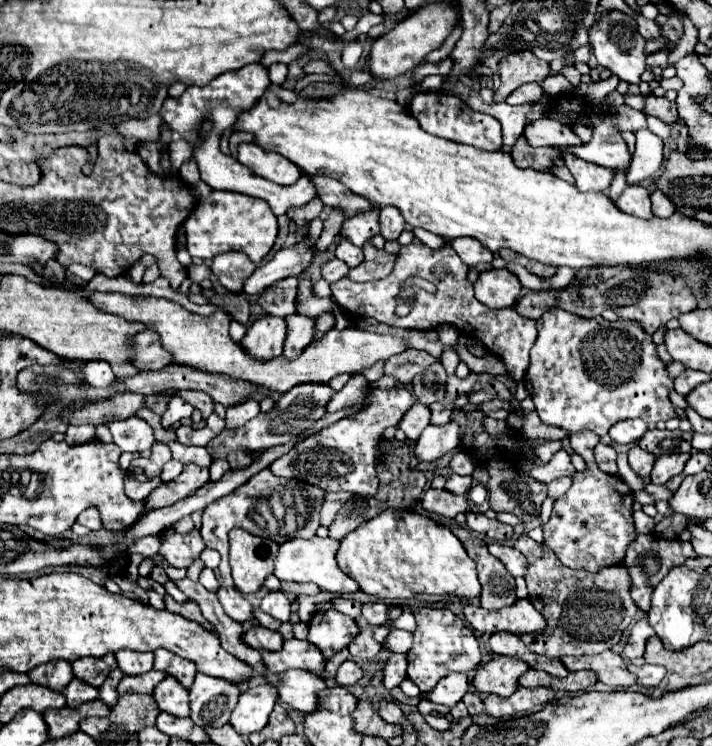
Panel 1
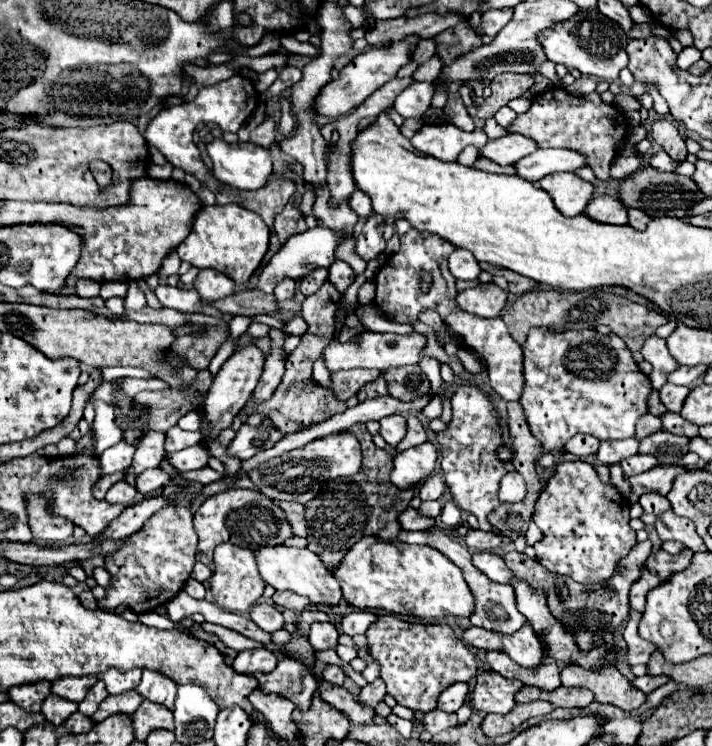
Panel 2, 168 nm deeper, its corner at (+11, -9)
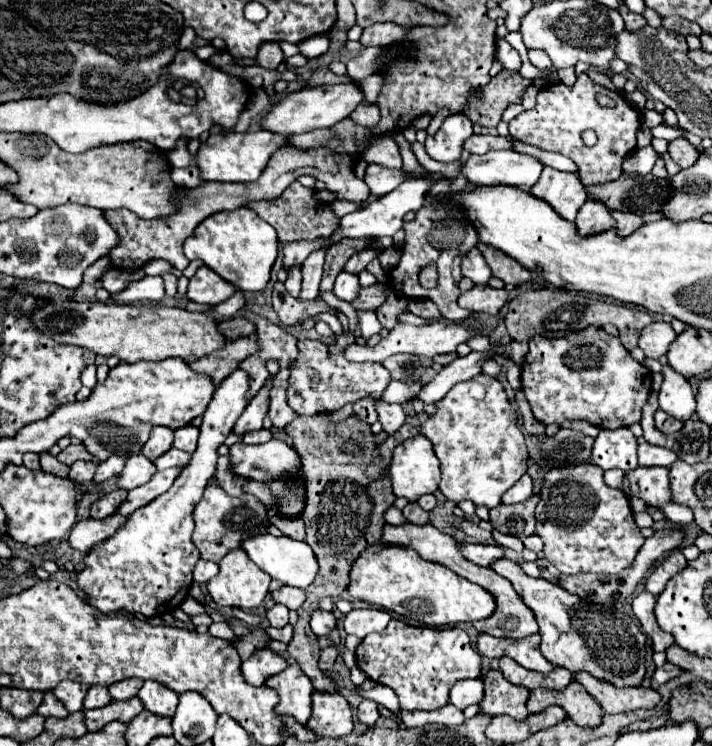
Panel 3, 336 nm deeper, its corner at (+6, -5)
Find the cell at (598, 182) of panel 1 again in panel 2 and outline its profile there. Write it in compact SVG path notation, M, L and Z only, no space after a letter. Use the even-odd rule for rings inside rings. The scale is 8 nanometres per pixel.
M555 172L539 180L539 188L545 190L551 198L555 208L563 216L577 216L583 214L585 204L593 198L593 186L573 172Z

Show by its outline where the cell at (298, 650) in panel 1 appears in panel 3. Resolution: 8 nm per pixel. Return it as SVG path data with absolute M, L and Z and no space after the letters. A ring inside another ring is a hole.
M288 666L280 674L270 676L266 680L266 686L274 688L280 696L280 702L276 706L278 714L290 714L300 724L308 722L312 712L310 696L314 688L312 688L312 680L298 666Z

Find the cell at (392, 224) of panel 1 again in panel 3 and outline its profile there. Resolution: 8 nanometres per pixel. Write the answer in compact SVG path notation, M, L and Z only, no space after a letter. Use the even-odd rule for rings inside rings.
M364 248L362 252L358 252L358 256L352 256L352 258L346 262L344 270L346 270L346 272L352 272L352 274L358 274L358 272L362 272L362 270L366 268L366 264L368 264L370 260L374 260L378 254L380 254L380 252L374 252L372 248Z

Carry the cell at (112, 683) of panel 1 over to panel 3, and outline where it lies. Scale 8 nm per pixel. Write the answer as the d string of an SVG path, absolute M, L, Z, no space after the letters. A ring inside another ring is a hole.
M94 686L88 690L86 698L84 698L84 708L100 708L100 706L106 706L110 702L110 694L108 694L108 688L102 688L102 686Z

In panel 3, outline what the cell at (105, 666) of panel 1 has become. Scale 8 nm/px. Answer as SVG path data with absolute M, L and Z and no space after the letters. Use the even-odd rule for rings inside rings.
M62 680L62 684L58 684L58 688L54 688L56 698L68 708L68 712L76 712L82 710L82 700L88 692L86 684L74 684L72 680Z

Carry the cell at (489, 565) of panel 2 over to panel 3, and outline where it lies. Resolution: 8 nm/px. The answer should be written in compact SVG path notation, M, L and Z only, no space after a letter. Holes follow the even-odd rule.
M468 544L460 546L464 558L478 566L488 566L496 570L500 576L508 578L514 590L520 594L522 602L534 612L536 622L540 626L540 652L554 666L568 668L570 672L586 670L592 676L606 680L614 686L638 686L644 678L644 648L646 636L640 632L638 624L618 608L608 608L600 604L590 604L576 594L558 588L542 578L528 576L516 562L502 558L504 550L500 546L490 544ZM498 560L498 562L494 562Z

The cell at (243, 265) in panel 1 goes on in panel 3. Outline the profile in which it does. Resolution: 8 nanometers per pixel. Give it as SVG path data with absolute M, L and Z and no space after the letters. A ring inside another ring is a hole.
M200 266L198 272L190 278L186 296L196 304L216 306L228 300L234 292L236 292L234 284L226 284L222 276L218 276L216 272L210 272L210 268L206 266Z

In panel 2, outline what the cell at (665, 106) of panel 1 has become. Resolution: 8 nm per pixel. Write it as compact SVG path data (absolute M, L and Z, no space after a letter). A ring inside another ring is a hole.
M663 118L657 120L657 122L653 122L653 126L651 126L651 138L653 138L667 154L671 154L673 160L683 162L683 160L687 158L685 142L683 142L679 130L677 130L671 122L667 122L667 120L663 120Z

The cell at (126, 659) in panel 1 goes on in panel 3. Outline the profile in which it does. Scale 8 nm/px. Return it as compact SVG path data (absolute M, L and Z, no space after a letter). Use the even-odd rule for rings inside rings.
M134 678L134 680L120 680L118 684L110 684L110 696L112 700L130 700L138 694L138 690L142 688L142 680Z

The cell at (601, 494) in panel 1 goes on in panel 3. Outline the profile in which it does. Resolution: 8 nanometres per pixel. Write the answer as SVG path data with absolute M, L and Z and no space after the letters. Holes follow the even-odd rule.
M566 464L546 472L536 506L536 534L544 542L544 556L564 574L616 574L628 568L644 536L634 522L630 498L610 488L594 464Z

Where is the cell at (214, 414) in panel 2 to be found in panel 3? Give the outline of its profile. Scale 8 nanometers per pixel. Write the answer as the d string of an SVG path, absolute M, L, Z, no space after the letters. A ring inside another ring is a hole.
M236 368L226 380L222 380L202 416L198 448L194 450L190 464L174 480L172 488L148 506L130 514L126 526L86 554L84 568L78 572L78 586L90 596L90 604L94 608L100 612L116 612L124 608L142 616L162 616L178 608L188 596L190 586L194 584L192 570L200 560L200 552L192 542L192 514L208 480L214 476L218 446L224 444L248 404L248 390L250 376L242 368Z

